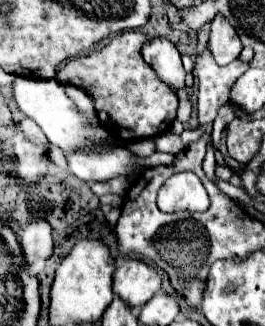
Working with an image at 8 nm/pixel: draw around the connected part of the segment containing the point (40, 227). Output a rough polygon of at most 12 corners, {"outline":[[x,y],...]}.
{"outline":[[45,220],[21,230],[25,264],[53,254],[51,226]]}

